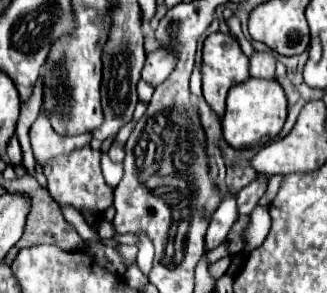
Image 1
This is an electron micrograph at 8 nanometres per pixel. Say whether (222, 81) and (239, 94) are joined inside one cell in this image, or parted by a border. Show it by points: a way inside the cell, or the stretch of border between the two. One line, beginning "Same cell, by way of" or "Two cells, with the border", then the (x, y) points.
Two cells, with the border (221, 119), (223, 118), (225, 113), (228, 91), (234, 85), (244, 83), (244, 81), (248, 81), (248, 79), (251, 78)

